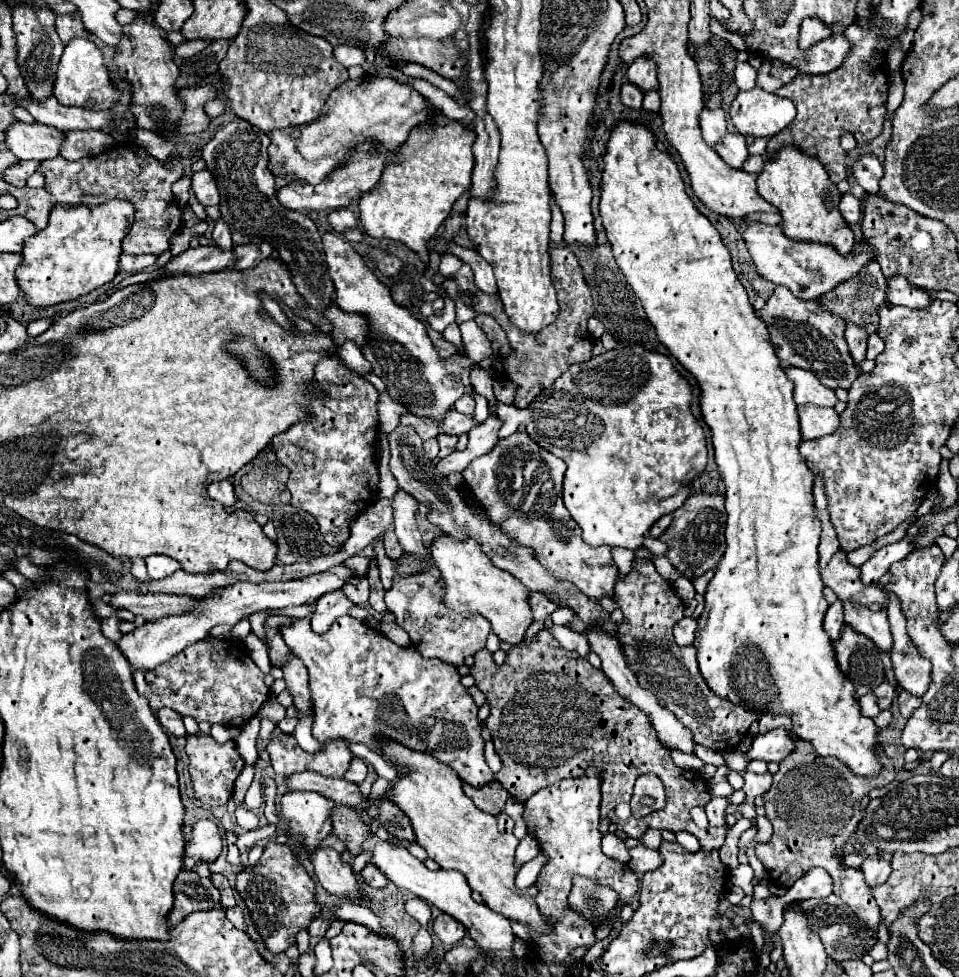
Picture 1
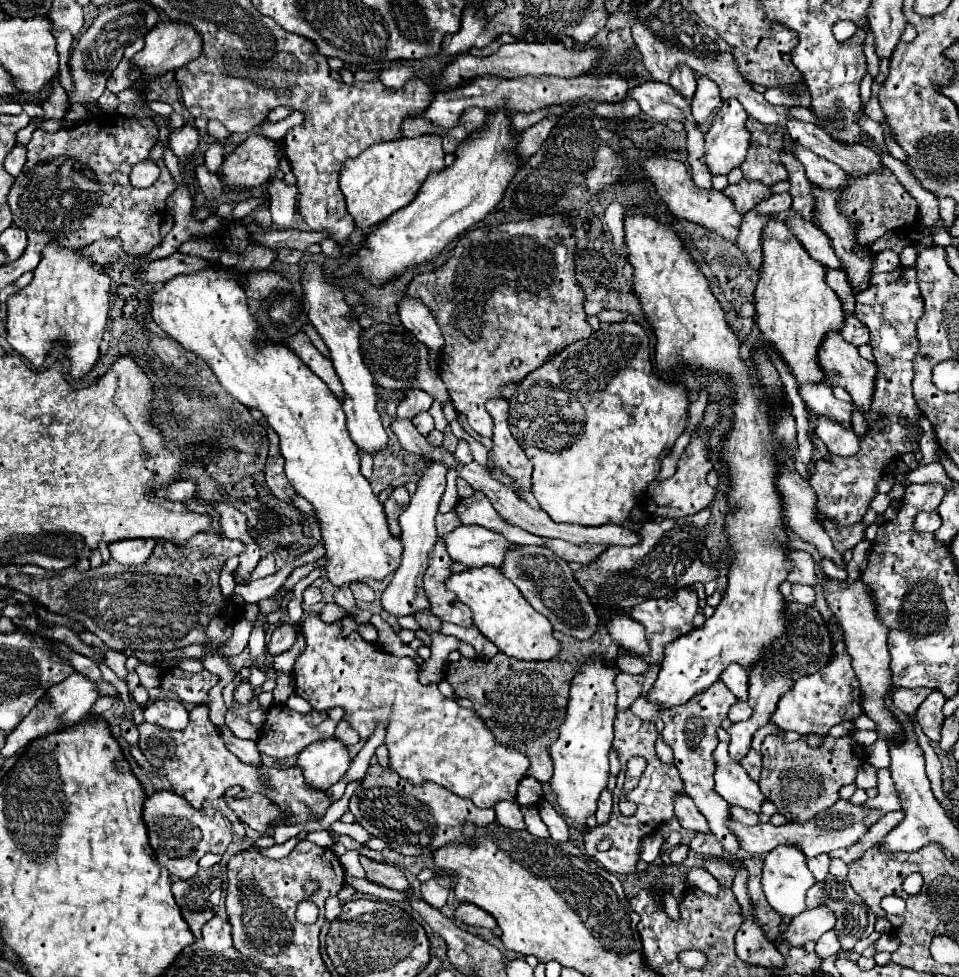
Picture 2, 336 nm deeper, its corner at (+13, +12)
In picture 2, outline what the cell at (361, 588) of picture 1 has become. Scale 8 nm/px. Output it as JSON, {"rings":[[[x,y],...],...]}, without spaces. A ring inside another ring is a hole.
{"rings":[[[310,585],[306,591],[304,591],[304,603],[310,607],[310,605],[316,605],[316,603],[320,603],[324,599],[324,595],[322,595],[322,589],[318,589],[318,587],[314,587],[314,585]]]}

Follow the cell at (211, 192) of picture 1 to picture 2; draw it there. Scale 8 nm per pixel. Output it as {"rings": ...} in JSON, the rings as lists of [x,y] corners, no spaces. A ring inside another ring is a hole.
{"rings":[[[184,125],[180,131],[170,135],[170,149],[180,163],[190,161],[198,149],[198,131],[192,125]]]}

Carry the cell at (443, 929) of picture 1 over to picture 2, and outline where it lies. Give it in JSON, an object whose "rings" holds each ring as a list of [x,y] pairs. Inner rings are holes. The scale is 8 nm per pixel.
{"rings":[[[446,873],[438,875],[436,879],[430,879],[430,881],[422,883],[422,887],[420,887],[422,899],[424,899],[428,905],[432,905],[432,907],[442,909],[442,907],[446,905],[446,897],[448,897],[448,893],[450,893],[450,883],[452,883],[452,881],[450,881],[450,877],[448,877]]]}

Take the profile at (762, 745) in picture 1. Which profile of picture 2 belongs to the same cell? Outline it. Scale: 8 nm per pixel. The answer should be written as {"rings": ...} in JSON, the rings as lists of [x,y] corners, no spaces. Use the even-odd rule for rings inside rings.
{"rings":[[[834,641],[834,659],[822,671],[806,675],[794,683],[794,687],[782,695],[770,721],[782,731],[796,731],[800,735],[820,733],[828,735],[828,729],[842,721],[854,721],[862,713],[860,683],[852,669],[852,657],[846,653],[844,641]]]}

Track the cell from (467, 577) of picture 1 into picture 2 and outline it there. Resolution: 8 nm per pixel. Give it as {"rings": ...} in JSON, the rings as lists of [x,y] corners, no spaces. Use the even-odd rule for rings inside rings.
{"rings":[[[484,565],[466,569],[462,573],[452,573],[446,579],[446,587],[470,607],[474,625],[502,653],[524,661],[546,661],[560,651],[560,643],[552,637],[552,623],[534,607],[530,607],[530,603],[522,597],[520,589],[510,579],[506,579],[498,567]]]}

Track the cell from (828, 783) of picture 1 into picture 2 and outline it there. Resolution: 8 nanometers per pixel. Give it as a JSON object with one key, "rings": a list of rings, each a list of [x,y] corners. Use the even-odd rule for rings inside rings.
{"rings":[[[768,735],[762,743],[764,767],[760,773],[760,791],[778,807],[788,821],[806,823],[820,811],[832,807],[840,795],[840,787],[856,779],[858,767],[864,763],[864,747],[852,737],[822,737],[820,747],[810,747],[806,737],[794,743],[784,743],[778,735]]]}

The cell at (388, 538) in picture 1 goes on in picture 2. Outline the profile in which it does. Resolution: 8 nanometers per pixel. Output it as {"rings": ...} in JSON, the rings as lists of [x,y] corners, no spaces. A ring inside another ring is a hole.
{"rings":[[[400,485],[392,491],[392,495],[388,497],[388,501],[384,503],[384,511],[386,511],[386,519],[388,519],[388,525],[390,525],[390,533],[394,537],[400,535],[400,525],[398,525],[398,517],[400,513],[408,507],[410,503],[410,493],[406,489],[406,485]]]}

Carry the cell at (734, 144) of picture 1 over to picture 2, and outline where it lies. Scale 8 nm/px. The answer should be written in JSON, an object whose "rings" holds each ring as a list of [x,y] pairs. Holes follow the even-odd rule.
{"rings":[[[700,79],[696,95],[692,99],[692,117],[696,125],[706,125],[708,117],[714,113],[714,109],[720,105],[722,97],[718,87],[710,79]]]}

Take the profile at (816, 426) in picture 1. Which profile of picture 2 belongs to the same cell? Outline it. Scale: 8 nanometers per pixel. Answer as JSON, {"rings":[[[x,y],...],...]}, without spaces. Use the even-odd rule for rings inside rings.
{"rings":[[[816,415],[814,435],[828,447],[830,453],[840,457],[850,457],[858,451],[858,437],[852,427],[844,427],[836,419],[826,415]]]}

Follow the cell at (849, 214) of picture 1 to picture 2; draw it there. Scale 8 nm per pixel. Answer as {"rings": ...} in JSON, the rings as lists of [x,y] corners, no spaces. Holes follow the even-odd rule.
{"rings":[[[794,145],[792,151],[798,161],[806,167],[806,177],[812,181],[812,185],[820,189],[838,189],[842,187],[842,183],[846,183],[846,173],[836,163],[830,163],[814,151],[806,151],[798,145]]]}

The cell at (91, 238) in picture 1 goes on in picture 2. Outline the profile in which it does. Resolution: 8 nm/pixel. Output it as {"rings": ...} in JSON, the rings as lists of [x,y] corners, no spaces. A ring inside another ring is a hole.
{"rings":[[[52,239],[42,251],[32,283],[8,297],[6,305],[6,329],[12,349],[24,355],[32,365],[40,367],[54,341],[68,343],[66,355],[72,361],[70,375],[80,379],[98,359],[98,347],[110,311],[110,275],[92,259],[82,257],[80,251],[62,247],[58,239]]]}

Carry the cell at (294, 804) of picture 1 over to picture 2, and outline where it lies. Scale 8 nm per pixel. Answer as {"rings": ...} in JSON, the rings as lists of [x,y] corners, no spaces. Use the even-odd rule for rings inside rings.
{"rings":[[[338,739],[308,745],[298,755],[298,767],[312,789],[326,791],[336,785],[350,765],[348,749]]]}

